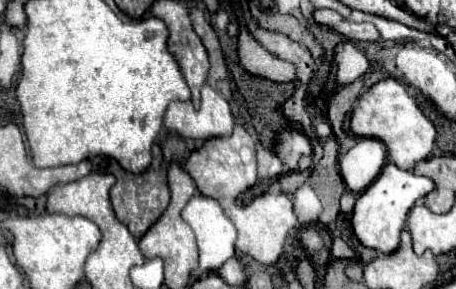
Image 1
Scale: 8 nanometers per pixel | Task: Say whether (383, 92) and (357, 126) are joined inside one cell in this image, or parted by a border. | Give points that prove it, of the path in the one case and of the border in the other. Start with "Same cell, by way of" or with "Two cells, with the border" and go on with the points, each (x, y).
Same cell, by way of (371, 106)

